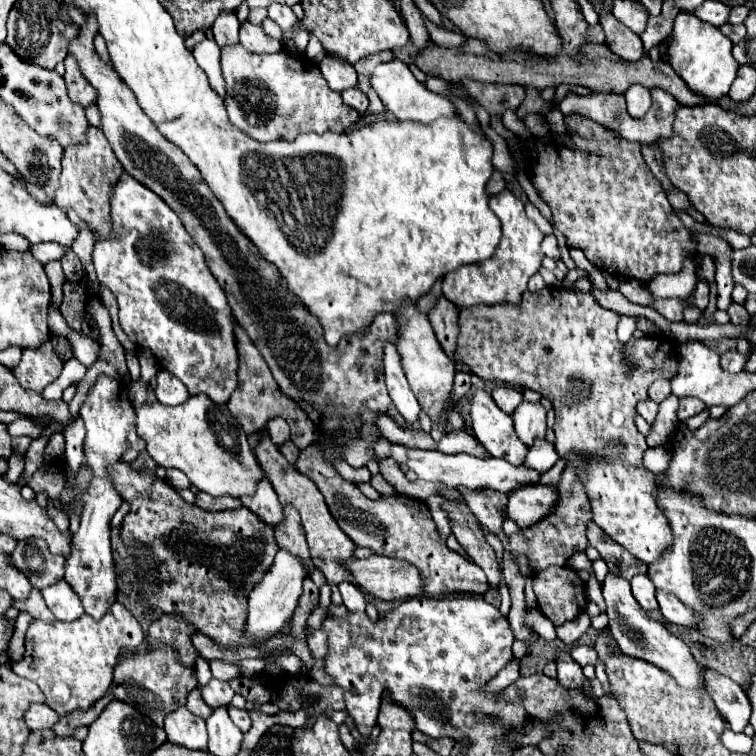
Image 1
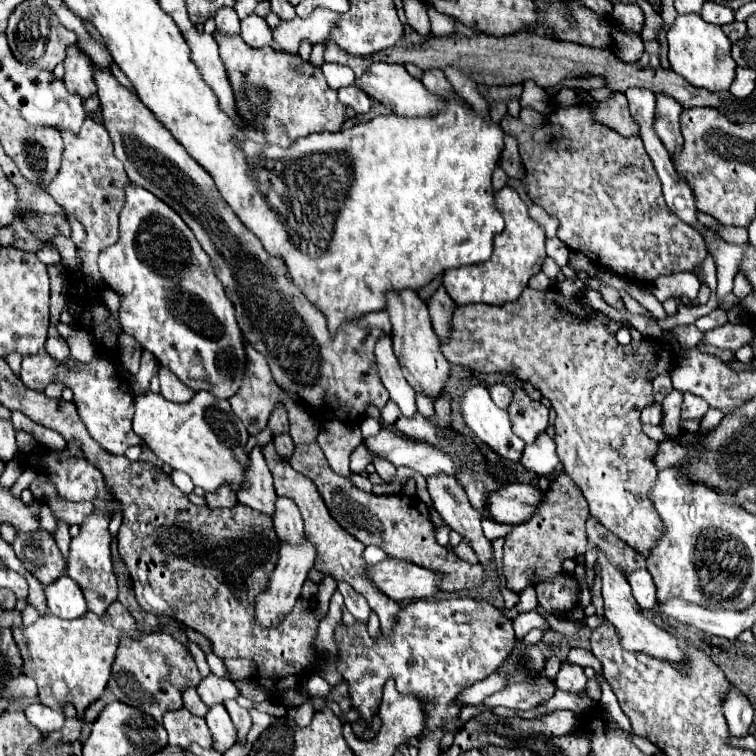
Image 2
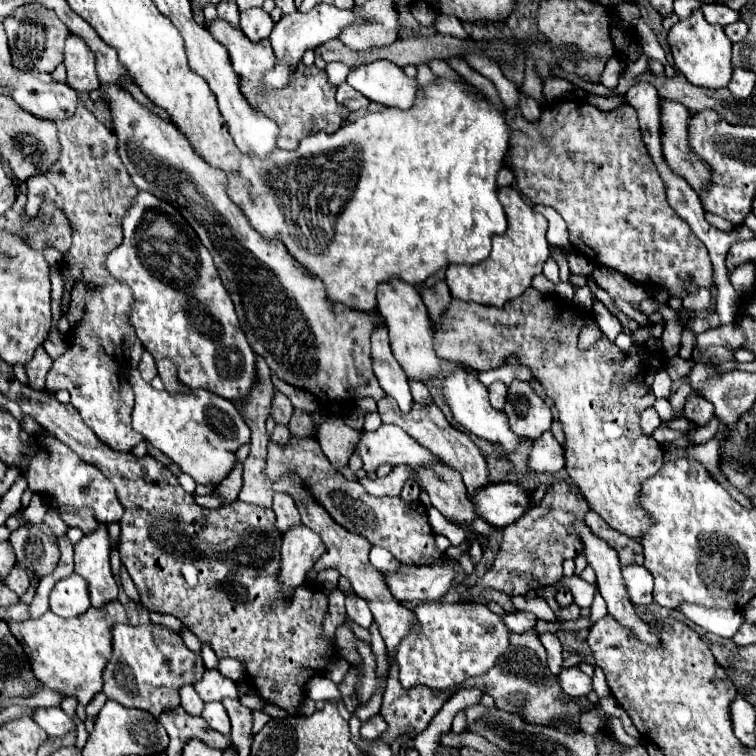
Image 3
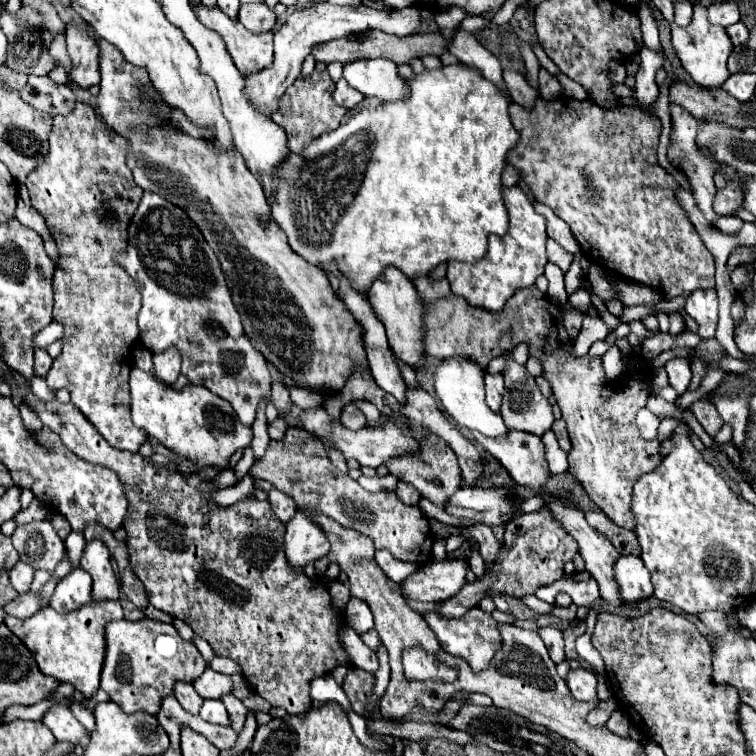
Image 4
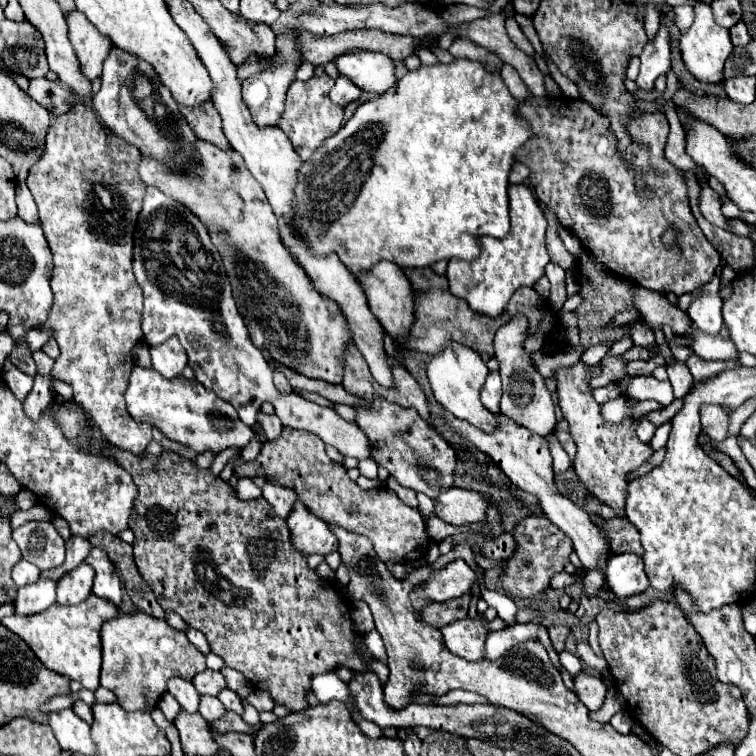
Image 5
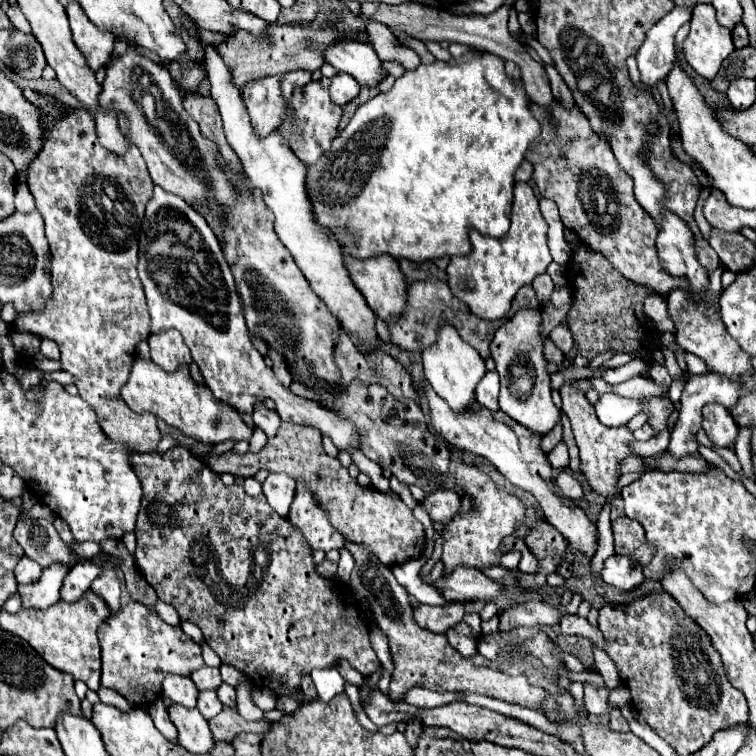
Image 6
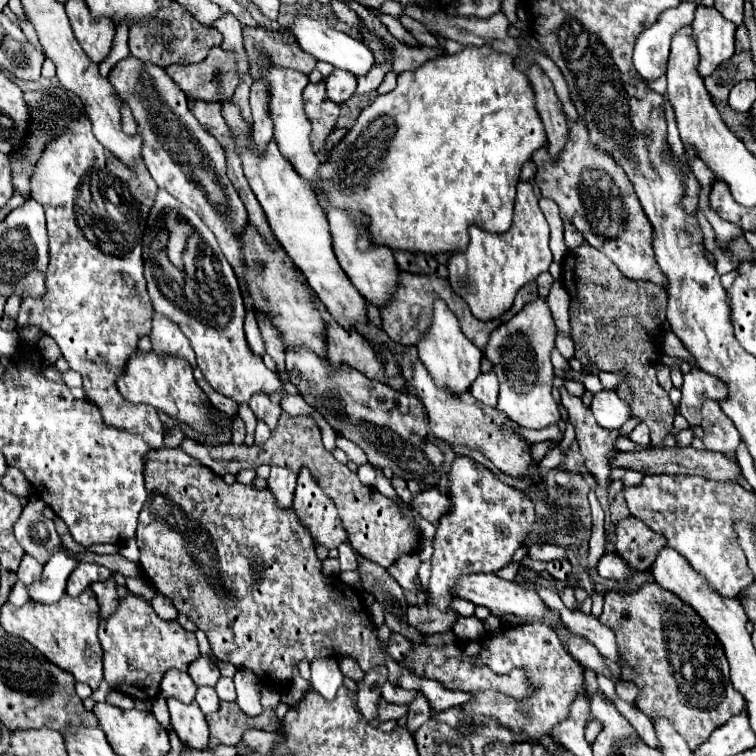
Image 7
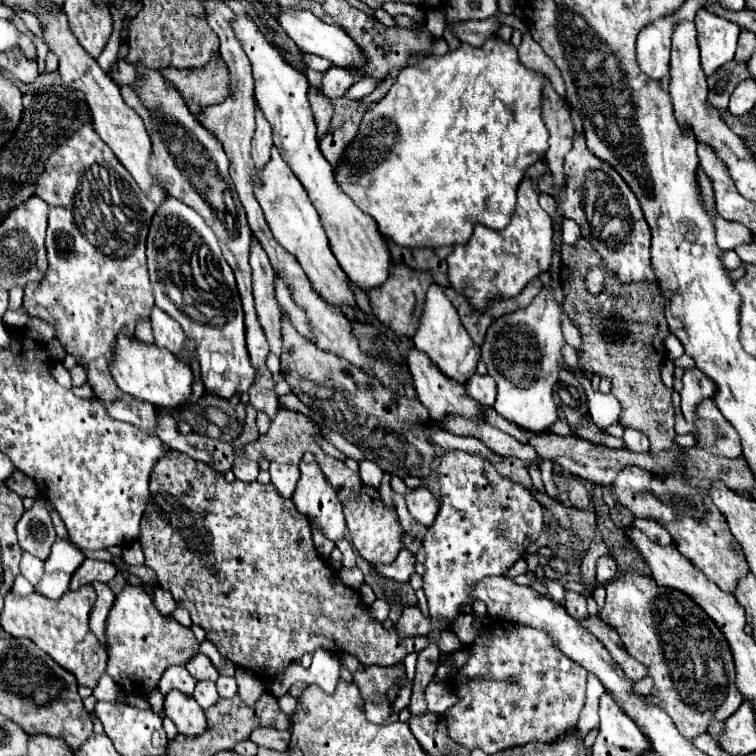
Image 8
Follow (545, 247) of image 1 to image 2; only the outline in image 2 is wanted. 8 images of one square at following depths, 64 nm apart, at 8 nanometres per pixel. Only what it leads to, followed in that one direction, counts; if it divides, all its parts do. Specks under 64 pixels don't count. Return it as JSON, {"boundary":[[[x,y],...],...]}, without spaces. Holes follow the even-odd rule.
{"boundary":[[[557,237],[546,239],[546,253],[560,266],[568,264],[571,250]]]}

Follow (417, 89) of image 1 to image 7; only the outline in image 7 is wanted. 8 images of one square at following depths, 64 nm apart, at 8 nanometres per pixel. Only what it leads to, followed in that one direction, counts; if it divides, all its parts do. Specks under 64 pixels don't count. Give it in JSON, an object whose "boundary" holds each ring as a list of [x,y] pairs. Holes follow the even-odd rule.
{"boundary":[[[298,14],[294,18],[294,24],[290,26],[290,30],[296,34],[298,44],[300,44],[300,48],[304,52],[310,52],[312,56],[316,56],[322,62],[330,62],[338,70],[352,72],[354,76],[366,76],[370,72],[370,68],[374,66],[374,54],[372,54],[372,50],[364,42],[354,40],[348,34],[342,34],[342,32],[338,32],[334,28],[328,28],[322,22],[310,18],[308,14],[304,14],[304,16]]]}

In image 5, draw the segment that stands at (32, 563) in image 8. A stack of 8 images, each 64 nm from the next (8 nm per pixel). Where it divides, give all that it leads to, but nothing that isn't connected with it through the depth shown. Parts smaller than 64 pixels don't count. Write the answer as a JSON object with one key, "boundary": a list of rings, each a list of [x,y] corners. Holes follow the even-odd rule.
{"boundary":[[[20,560],[12,570],[12,580],[18,588],[26,586],[26,584],[34,584],[38,580],[38,576],[40,576],[40,570],[34,564],[28,564],[26,560]]]}

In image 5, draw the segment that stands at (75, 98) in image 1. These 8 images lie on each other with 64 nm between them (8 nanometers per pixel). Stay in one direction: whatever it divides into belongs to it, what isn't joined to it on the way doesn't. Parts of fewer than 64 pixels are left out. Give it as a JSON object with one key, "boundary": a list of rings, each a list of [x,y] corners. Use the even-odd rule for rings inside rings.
{"boundary":[[[70,12],[66,22],[68,38],[80,62],[82,76],[96,80],[102,72],[104,56],[108,56],[108,48],[112,48],[112,44],[108,44],[108,38],[100,36],[100,32],[96,32],[96,28],[92,28],[92,24],[88,24],[84,16],[80,16],[80,12]]]}

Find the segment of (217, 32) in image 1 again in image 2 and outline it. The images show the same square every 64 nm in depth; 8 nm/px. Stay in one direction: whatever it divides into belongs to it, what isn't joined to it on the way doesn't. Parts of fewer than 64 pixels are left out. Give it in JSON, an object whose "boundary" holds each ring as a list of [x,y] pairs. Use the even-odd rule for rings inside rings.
{"boundary":[[[220,8],[214,16],[214,22],[216,22],[218,34],[228,34],[228,36],[240,34],[240,20],[234,8]]]}

